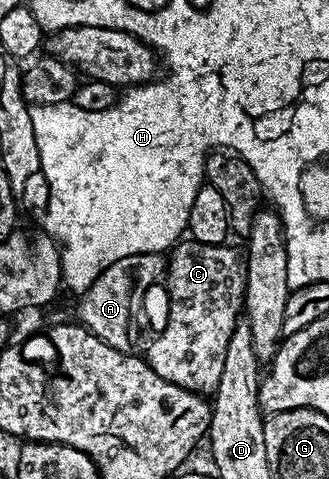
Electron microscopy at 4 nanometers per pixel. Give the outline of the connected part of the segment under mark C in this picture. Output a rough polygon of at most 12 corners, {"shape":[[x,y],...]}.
{"shape":[[184,238],[166,260],[158,378],[215,393],[245,261]]}

